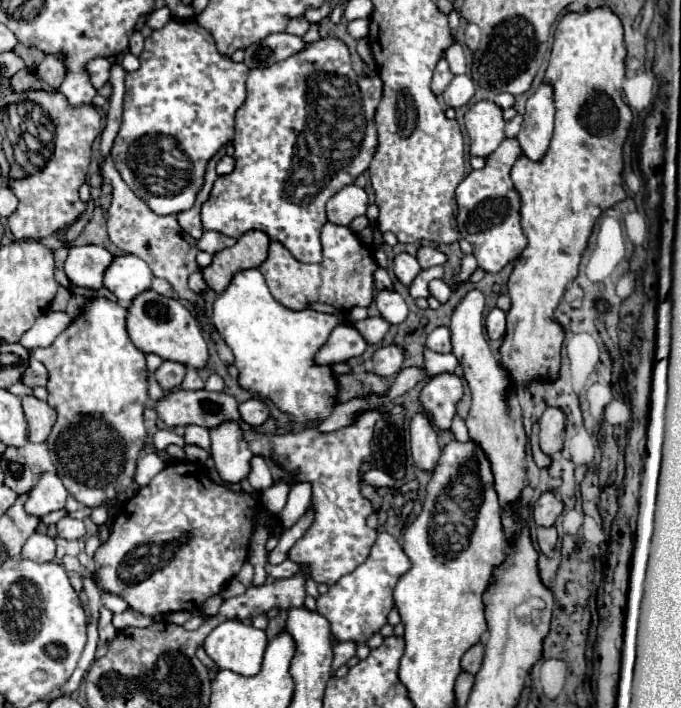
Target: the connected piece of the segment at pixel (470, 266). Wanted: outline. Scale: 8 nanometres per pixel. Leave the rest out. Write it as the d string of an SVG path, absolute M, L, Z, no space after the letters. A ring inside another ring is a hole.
M464 255L462 258L461 270L459 274L453 278L452 284L450 285L452 292L457 289L460 283L467 281L476 268L478 268L478 264L474 255Z

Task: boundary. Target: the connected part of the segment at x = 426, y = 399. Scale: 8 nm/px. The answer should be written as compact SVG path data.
M444 373L430 379L430 383L422 389L420 401L424 413L432 419L438 429L450 429L452 417L456 415L456 401L462 397L462 381L456 375Z

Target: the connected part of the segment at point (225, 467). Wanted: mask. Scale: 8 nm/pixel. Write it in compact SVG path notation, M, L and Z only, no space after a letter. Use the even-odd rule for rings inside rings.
M222 423L220 427L210 431L210 439L212 459L222 481L230 485L244 481L250 473L252 453L246 441L242 439L242 429L238 427L238 423Z

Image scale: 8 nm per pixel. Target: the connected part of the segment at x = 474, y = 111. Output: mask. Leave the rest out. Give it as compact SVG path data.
M492 101L474 103L464 116L465 128L470 137L470 153L486 157L496 151L504 141L502 109Z

